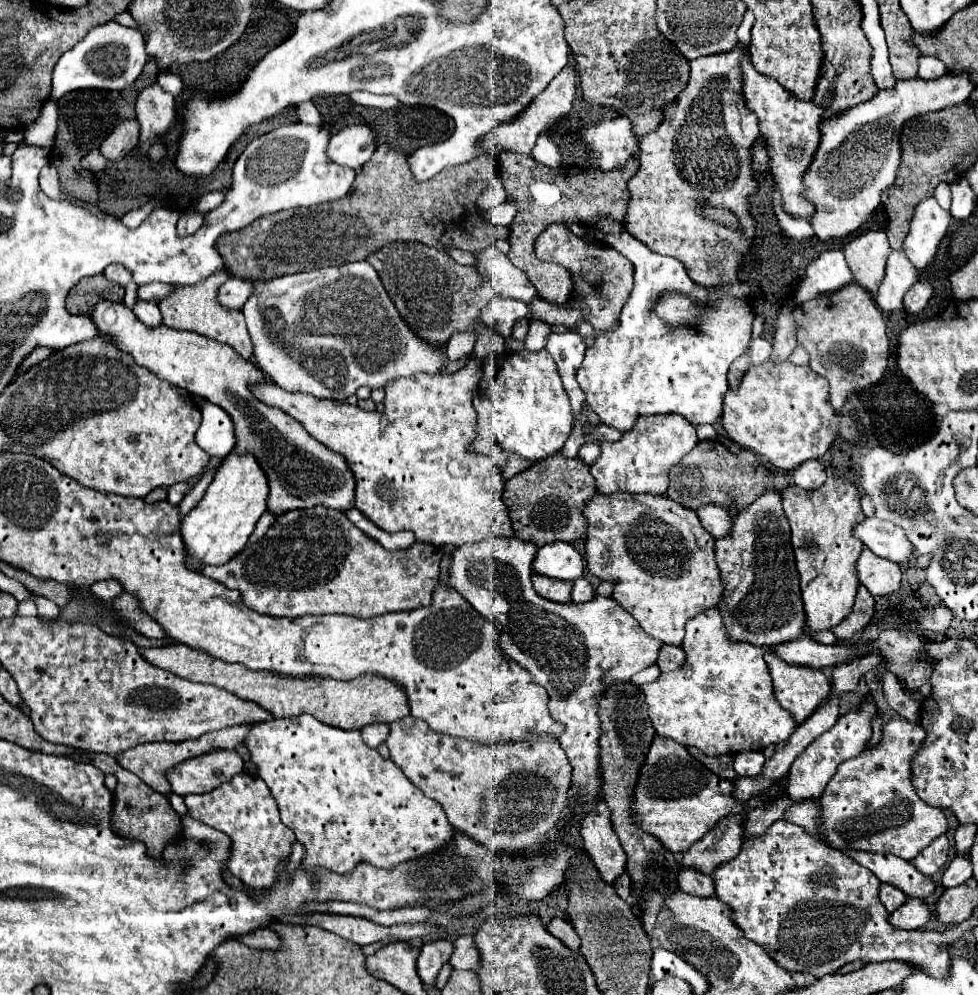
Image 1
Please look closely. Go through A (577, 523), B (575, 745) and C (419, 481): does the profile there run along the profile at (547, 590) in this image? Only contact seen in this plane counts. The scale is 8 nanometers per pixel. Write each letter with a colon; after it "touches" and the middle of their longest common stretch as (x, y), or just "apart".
A: apart
B: touches (542, 595)
C: apart

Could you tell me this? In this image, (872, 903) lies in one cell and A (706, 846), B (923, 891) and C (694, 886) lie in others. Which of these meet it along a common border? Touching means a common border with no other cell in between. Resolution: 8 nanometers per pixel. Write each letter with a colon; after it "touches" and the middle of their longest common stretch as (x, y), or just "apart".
A: touches (729, 859)
B: touches (864, 867)
C: touches (713, 884)

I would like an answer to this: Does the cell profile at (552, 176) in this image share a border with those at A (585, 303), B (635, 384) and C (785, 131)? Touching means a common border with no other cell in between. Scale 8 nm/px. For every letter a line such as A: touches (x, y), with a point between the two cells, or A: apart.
A: touches (553, 262)
B: touches (604, 214)
C: apart

